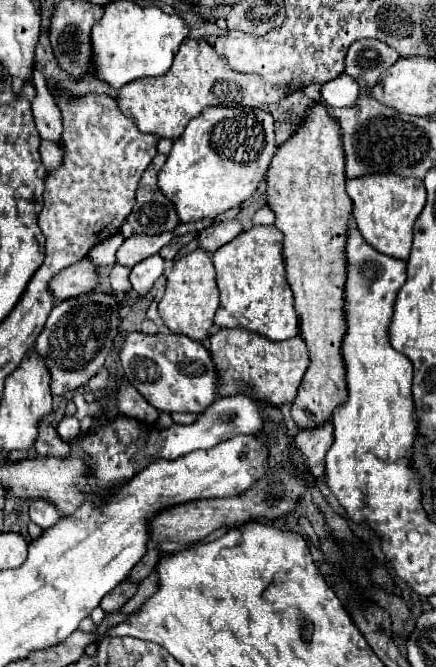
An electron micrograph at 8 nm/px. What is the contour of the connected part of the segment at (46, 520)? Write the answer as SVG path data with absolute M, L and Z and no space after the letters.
M35 499L29 503L29 517L33 523L37 523L41 529L47 529L51 525L55 525L61 517L61 513L55 509L55 505L51 505L45 499Z

